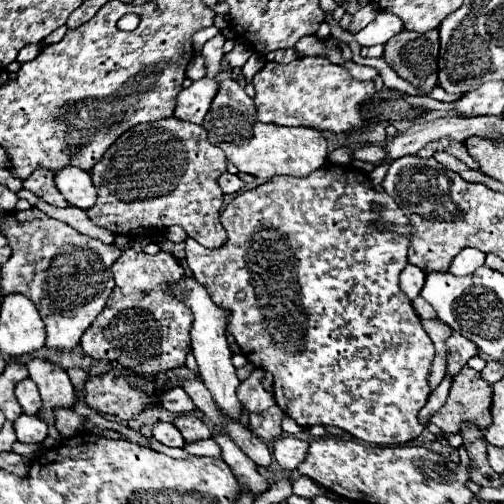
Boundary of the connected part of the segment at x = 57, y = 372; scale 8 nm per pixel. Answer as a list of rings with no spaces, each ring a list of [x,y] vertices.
[[[33,358],[27,362],[27,370],[31,380],[37,384],[41,398],[43,398],[43,418],[55,420],[53,408],[71,408],[71,402],[75,402],[75,390],[67,376],[67,372],[59,366],[55,366],[49,360]]]

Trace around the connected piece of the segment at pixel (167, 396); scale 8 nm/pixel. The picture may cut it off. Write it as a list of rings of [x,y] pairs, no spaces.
[[[181,386],[167,388],[161,396],[157,396],[157,404],[161,404],[165,410],[173,414],[189,414],[195,410],[195,404]]]

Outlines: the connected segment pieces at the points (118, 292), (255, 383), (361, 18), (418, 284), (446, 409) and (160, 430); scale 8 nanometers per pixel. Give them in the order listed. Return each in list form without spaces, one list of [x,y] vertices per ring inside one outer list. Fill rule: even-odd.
[[[127,248],[113,264],[113,276],[117,282],[115,290],[111,292],[103,314],[99,314],[99,318],[87,328],[87,334],[83,334],[83,352],[95,360],[117,362],[147,378],[183,366],[185,354],[191,346],[189,328],[193,324],[193,314],[189,306],[169,290],[171,284],[185,276],[179,262],[167,252],[149,256]]]
[[[257,368],[237,388],[237,396],[239,396],[239,400],[241,400],[241,404],[245,406],[247,412],[263,412],[263,410],[267,410],[269,406],[275,404],[273,394],[269,394],[269,392],[263,390],[261,378],[263,378],[263,370]]]
[[[369,2],[365,8],[361,8],[359,12],[355,12],[355,14],[351,16],[351,24],[349,24],[347,32],[351,32],[351,34],[359,32],[363,26],[369,24],[369,20],[371,20],[377,12],[379,12],[379,6],[375,6],[373,2]]]
[[[409,264],[409,266],[401,272],[401,290],[403,290],[409,298],[419,296],[423,284],[425,284],[425,274],[423,274],[417,266]]]
[[[463,366],[463,370],[453,376],[445,406],[437,410],[429,422],[439,426],[445,434],[457,432],[461,422],[473,422],[485,430],[491,424],[491,394],[493,388],[481,378],[481,374]]]
[[[159,422],[153,426],[153,436],[163,442],[165,446],[175,446],[175,448],[181,448],[185,444],[181,432],[171,424],[171,422]]]

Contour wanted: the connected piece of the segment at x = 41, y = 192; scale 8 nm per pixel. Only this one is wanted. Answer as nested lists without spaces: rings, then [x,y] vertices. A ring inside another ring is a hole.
[[[37,168],[29,178],[23,180],[23,188],[31,190],[33,194],[37,194],[39,198],[43,198],[45,202],[49,202],[51,206],[61,206],[67,208],[69,202],[63,198],[63,194],[57,190],[55,186],[55,174],[47,168]]]

